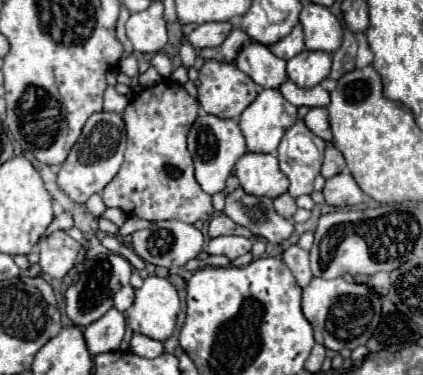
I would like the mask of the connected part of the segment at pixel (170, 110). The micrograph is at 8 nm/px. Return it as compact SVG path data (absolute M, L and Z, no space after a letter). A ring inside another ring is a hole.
M163 81L155 87L143 89L137 97L131 99L127 109L123 111L125 131L127 131L127 151L125 161L113 181L101 191L101 197L107 207L117 207L129 217L139 217L147 221L161 221L161 219L179 219L183 223L195 221L209 221L213 215L211 195L199 189L199 183L193 175L193 161L187 151L187 133L199 115L199 101L191 97L183 85L173 81Z

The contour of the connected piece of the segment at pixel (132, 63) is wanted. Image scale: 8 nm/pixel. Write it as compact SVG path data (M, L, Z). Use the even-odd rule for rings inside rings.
M125 57L117 63L117 71L125 73L129 79L133 79L137 75L137 59L135 57Z

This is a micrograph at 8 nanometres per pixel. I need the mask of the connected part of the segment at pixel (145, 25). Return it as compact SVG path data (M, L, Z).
M153 1L145 11L133 13L125 25L127 37L135 51L157 53L167 43L167 29L163 19L163 3Z

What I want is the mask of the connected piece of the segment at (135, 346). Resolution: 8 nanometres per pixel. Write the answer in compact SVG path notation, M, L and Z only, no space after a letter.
M135 333L133 339L131 339L131 351L139 357L147 357L147 359L155 359L163 353L163 343L161 341L155 341L155 339L149 339L145 335L139 335Z

